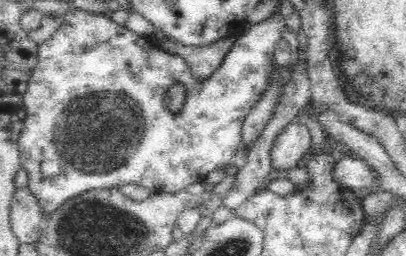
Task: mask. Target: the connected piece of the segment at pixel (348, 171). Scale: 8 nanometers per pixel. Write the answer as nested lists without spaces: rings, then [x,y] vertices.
[[[343,156],[335,161],[333,167],[334,181],[338,182],[343,189],[351,191],[362,188],[372,189],[375,183],[375,174],[362,158]]]

